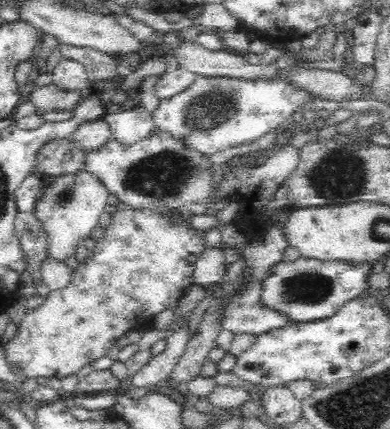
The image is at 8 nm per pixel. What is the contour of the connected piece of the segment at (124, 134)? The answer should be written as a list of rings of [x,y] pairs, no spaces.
[[[142,105],[109,110],[102,120],[109,125],[111,137],[124,149],[142,141],[154,129],[152,115]]]

